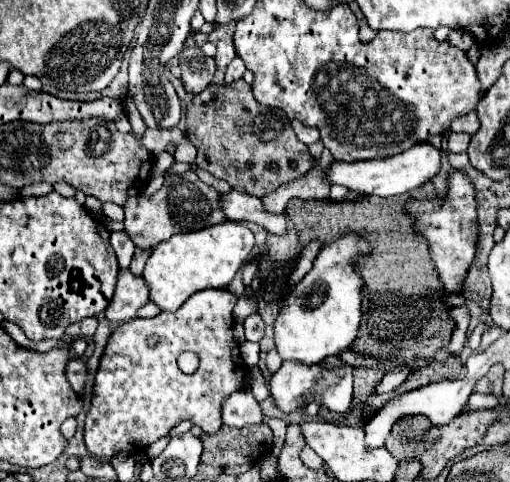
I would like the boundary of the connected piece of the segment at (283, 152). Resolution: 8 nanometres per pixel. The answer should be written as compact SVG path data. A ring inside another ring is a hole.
M244 79L220 87L208 85L196 95L186 111L186 137L198 151L196 165L200 169L224 179L232 189L258 199L302 177L314 165L308 147L298 141L290 119L280 109L260 105Z

